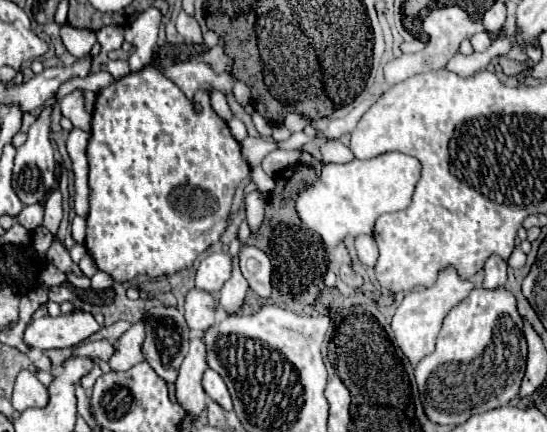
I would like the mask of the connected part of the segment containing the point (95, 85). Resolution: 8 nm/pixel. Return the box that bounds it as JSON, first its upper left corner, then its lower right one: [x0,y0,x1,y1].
[57,71,113,99]

